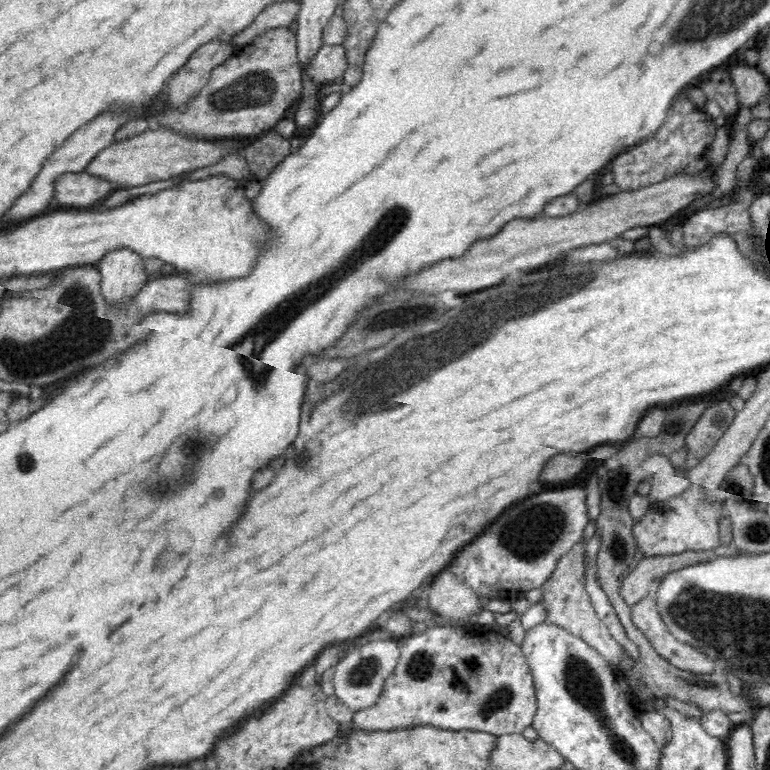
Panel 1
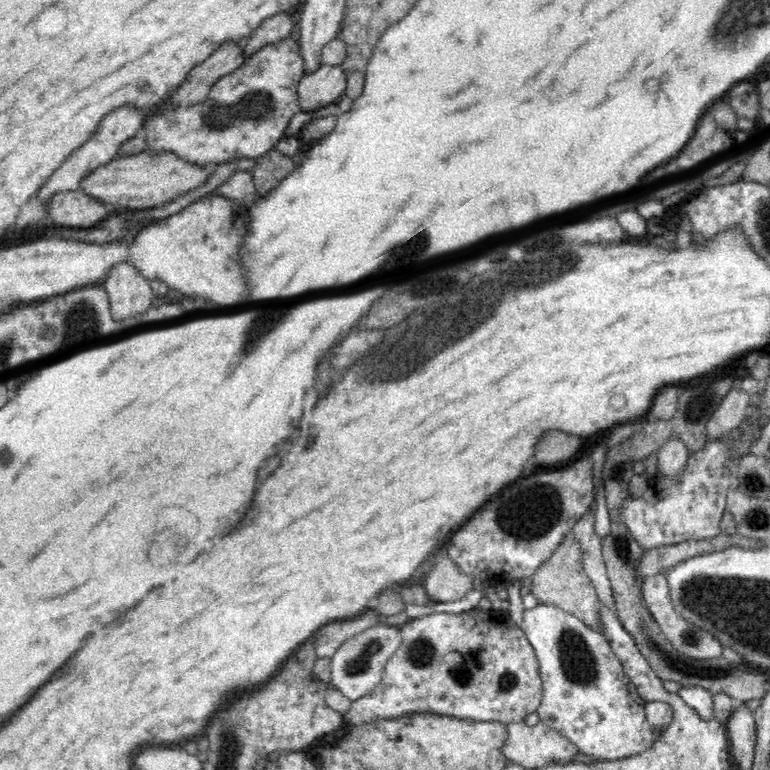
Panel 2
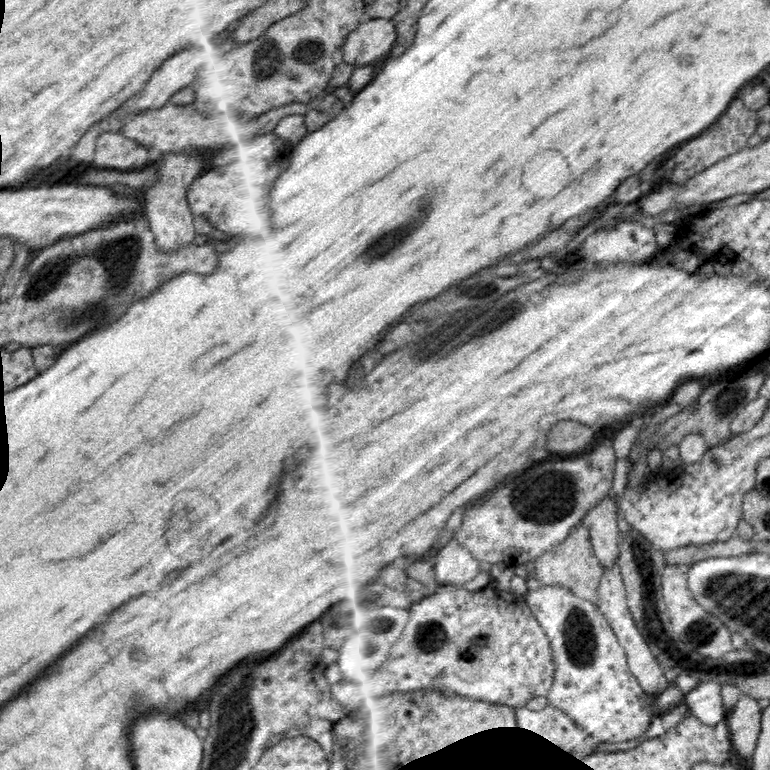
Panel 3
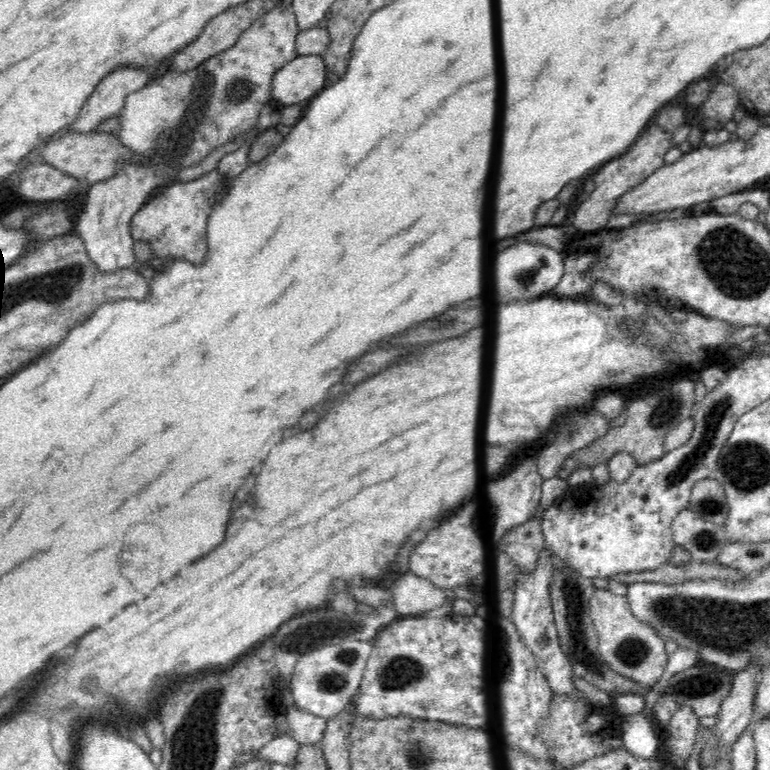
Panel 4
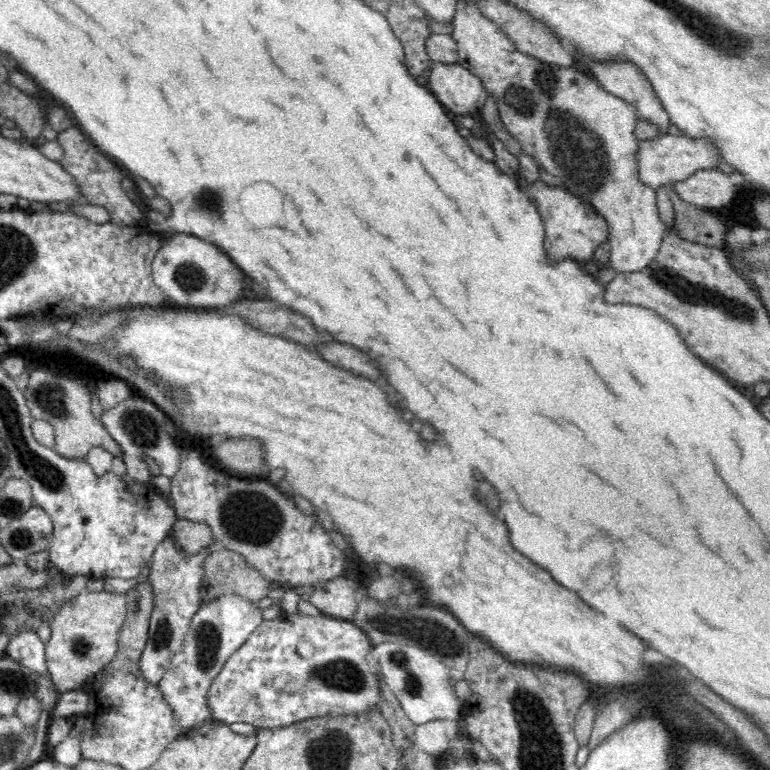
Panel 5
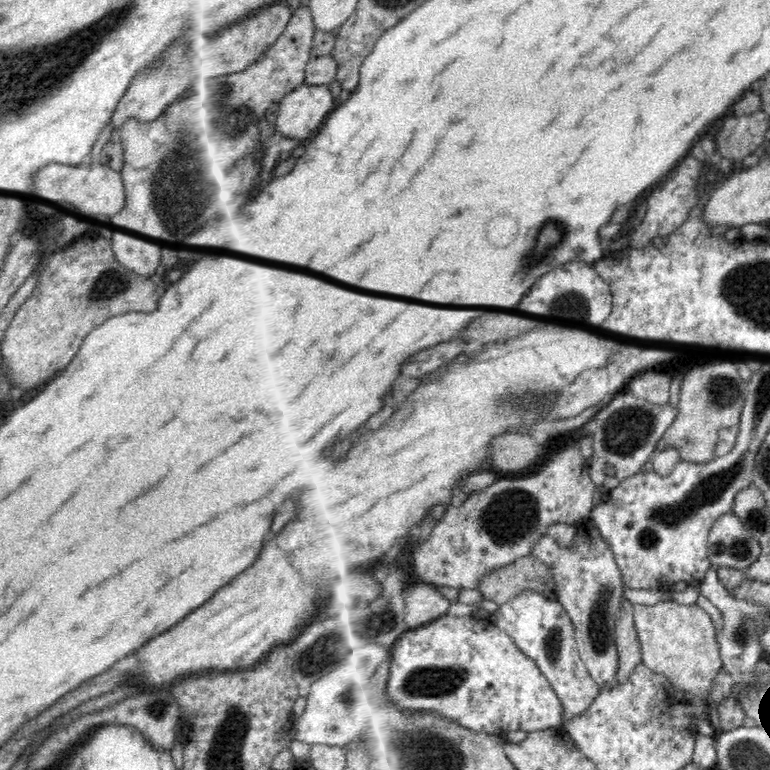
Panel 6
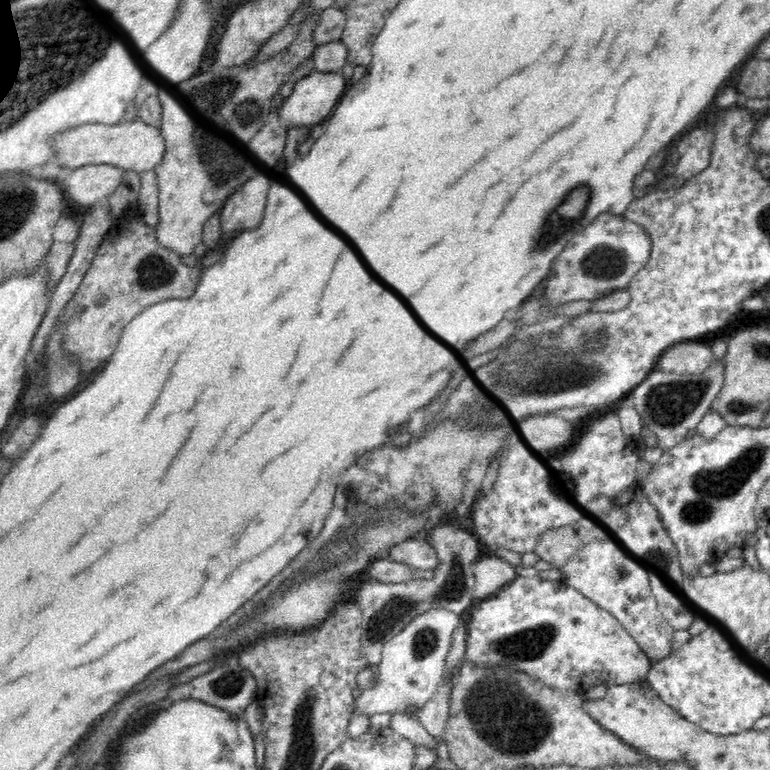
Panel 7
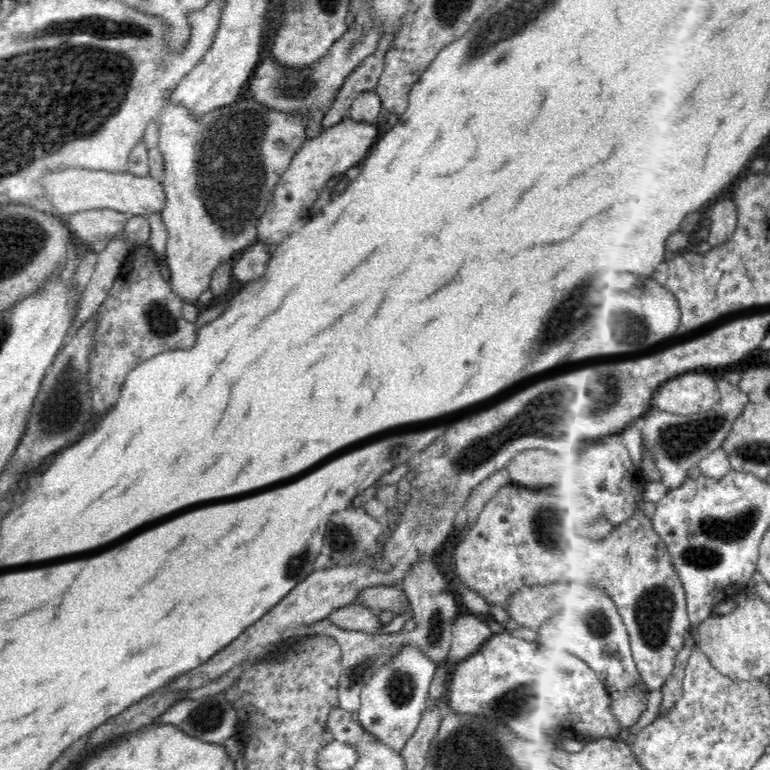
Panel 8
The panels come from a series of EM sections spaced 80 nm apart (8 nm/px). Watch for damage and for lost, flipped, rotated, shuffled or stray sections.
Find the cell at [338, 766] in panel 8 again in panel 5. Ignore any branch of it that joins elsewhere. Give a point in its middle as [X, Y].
[424, 688]

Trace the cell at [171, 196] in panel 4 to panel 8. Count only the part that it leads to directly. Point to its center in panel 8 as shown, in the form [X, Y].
[254, 261]

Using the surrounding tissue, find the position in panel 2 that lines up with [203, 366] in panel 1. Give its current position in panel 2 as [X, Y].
[180, 356]

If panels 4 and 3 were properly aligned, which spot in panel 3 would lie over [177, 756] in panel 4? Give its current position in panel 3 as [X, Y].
[221, 729]

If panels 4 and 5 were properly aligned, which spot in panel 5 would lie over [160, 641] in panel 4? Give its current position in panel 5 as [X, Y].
[579, 646]

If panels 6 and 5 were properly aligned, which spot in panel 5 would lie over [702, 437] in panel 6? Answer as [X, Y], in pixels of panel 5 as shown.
[61, 434]

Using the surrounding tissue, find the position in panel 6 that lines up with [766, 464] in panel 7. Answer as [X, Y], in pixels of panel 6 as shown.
[720, 503]

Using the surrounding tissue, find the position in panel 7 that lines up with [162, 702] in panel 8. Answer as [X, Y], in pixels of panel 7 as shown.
[184, 671]

